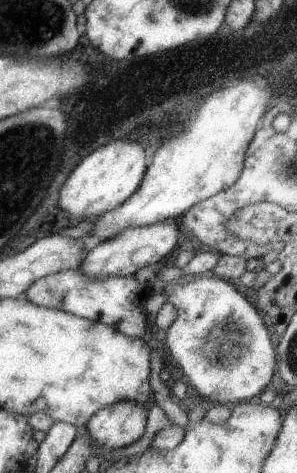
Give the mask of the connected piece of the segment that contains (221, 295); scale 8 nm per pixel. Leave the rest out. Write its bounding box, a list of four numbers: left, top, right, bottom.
[163,274,276,407]

